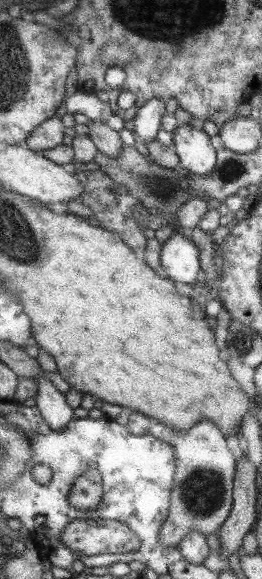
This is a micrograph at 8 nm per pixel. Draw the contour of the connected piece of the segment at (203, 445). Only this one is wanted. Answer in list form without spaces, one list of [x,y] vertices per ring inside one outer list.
[[[153,420],[148,434],[159,441],[169,443],[175,448],[177,458],[176,482],[169,518],[161,525],[161,544],[165,548],[175,548],[189,532],[197,530],[201,534],[218,532],[220,526],[228,519],[233,506],[233,484],[235,483],[237,458],[225,444],[225,436],[220,428],[209,422],[199,420],[191,431],[173,431],[167,424]]]

